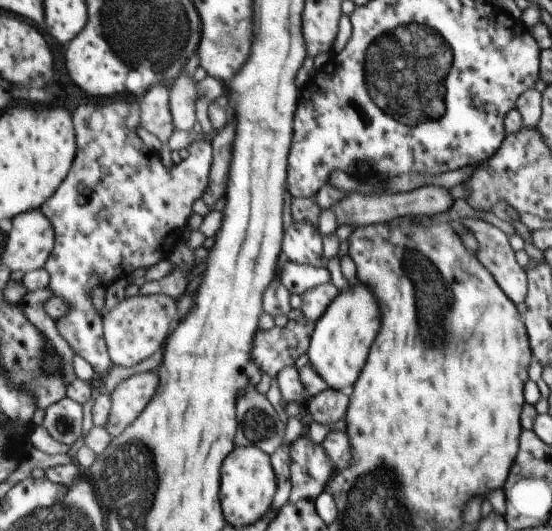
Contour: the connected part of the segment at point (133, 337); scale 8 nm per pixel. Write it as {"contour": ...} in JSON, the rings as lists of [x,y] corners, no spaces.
{"contour":[[[138,294],[125,297],[104,313],[105,339],[114,365],[132,367],[154,355],[168,333],[172,333],[172,326],[178,324],[176,306],[176,299],[166,294]]]}

